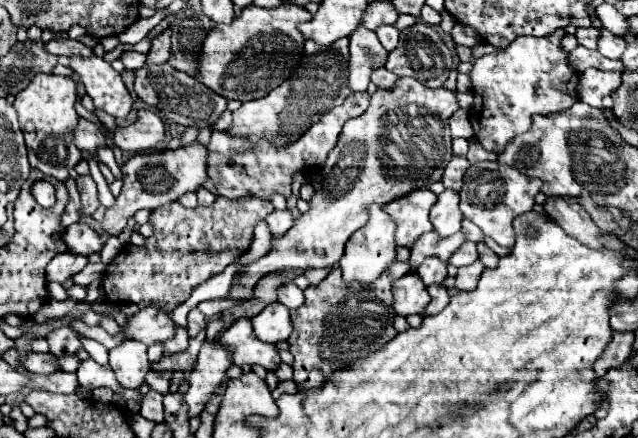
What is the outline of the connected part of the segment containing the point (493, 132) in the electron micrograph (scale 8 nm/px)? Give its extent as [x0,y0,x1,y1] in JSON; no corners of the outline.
[470,29,580,153]

